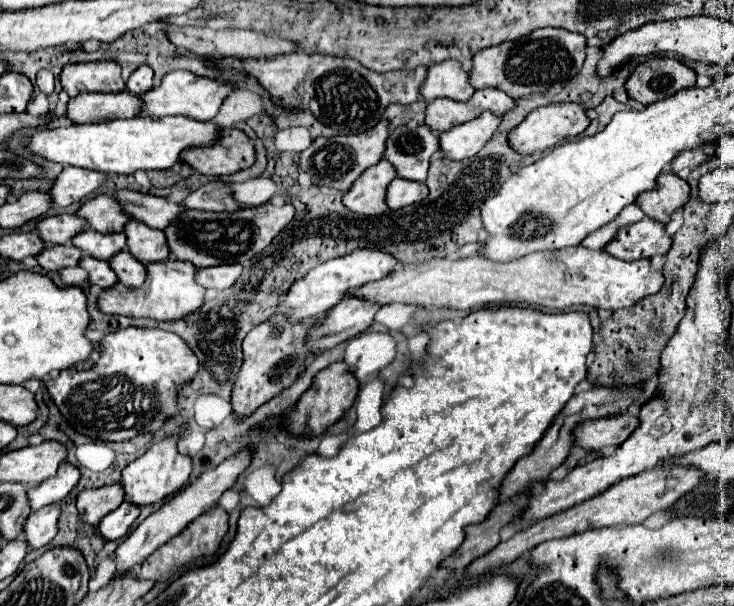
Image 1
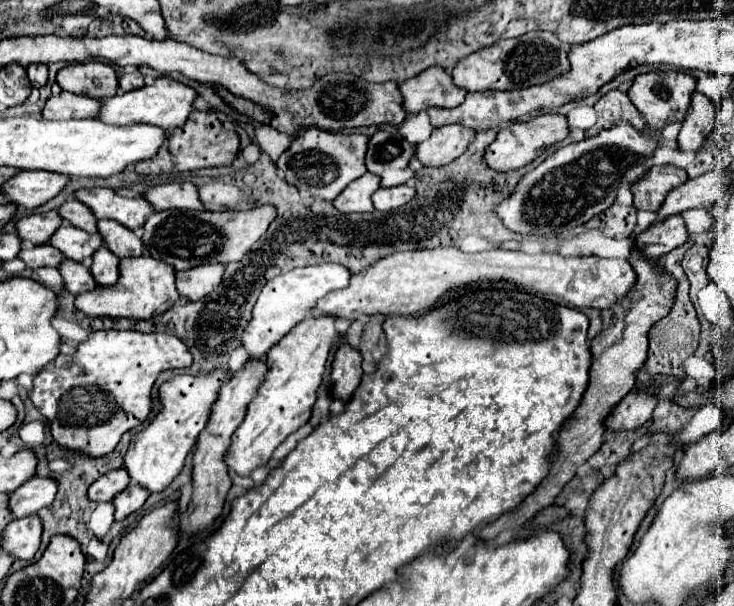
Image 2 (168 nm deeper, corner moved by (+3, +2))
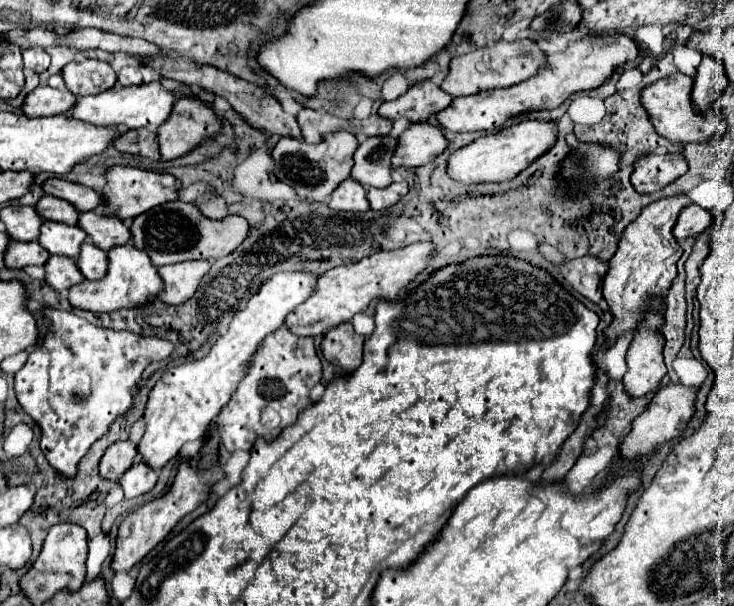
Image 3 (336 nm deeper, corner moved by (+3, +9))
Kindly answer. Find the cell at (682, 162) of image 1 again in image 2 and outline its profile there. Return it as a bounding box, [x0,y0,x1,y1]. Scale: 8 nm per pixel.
[678,92,714,152]

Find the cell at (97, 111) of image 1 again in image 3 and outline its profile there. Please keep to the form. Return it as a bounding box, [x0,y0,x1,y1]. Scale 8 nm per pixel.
[22,87,74,117]

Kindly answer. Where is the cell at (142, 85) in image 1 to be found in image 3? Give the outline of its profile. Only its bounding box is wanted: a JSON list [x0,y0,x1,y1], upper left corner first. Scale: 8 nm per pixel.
[118,67,142,85]

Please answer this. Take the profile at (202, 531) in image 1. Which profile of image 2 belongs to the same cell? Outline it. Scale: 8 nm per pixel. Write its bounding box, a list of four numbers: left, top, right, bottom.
[178,358,268,538]

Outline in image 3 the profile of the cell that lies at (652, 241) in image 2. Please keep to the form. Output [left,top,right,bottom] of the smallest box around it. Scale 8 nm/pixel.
[674,205,712,239]

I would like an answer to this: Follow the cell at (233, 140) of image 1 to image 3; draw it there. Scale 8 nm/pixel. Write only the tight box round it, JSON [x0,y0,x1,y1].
[158,97,220,161]

